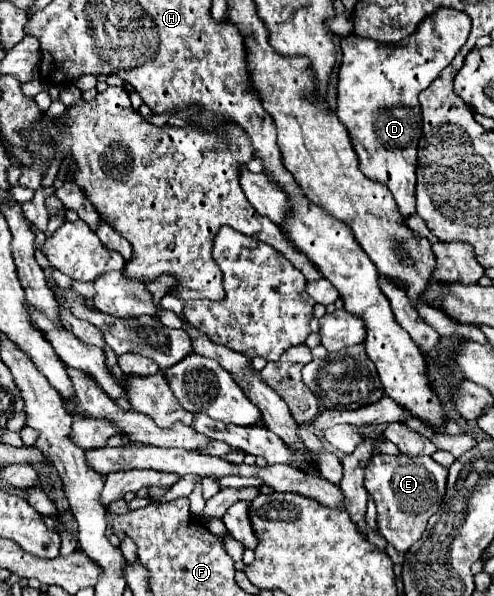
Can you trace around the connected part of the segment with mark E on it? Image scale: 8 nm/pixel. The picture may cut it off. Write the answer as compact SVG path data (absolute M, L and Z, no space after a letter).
M376 454L368 462L364 486L378 508L380 534L400 552L406 552L424 532L428 518L440 508L448 470L430 456L388 456Z

